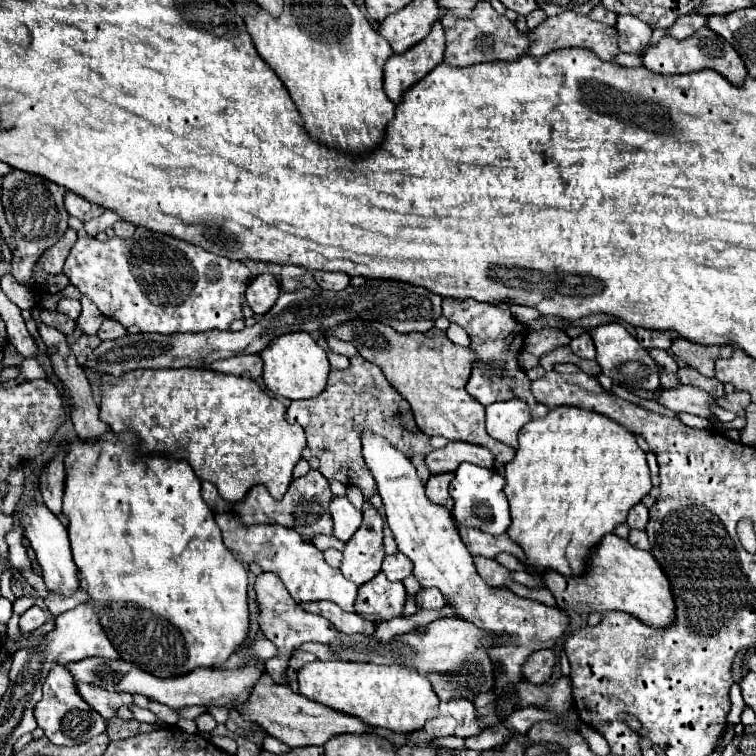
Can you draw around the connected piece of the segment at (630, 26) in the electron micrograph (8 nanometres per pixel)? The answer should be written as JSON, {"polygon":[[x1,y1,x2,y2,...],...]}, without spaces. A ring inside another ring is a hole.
{"polygon":[[620,15,614,29,618,31,618,45,624,53,642,53,652,37,652,29,634,15]]}

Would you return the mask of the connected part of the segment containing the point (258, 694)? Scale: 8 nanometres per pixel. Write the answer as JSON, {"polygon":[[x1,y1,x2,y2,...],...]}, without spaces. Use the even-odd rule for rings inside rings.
{"polygon":[[264,673,258,683,254,685,254,691,244,703,238,703,236,709,246,721,260,725,266,729,268,735,280,739,288,747,306,747,306,745,324,745,336,735,344,733,368,733,368,725,364,725,360,719,354,719,350,715,342,715,334,709,326,709,324,705,310,701,302,697,300,693,290,691,288,685,276,685,268,673]]}

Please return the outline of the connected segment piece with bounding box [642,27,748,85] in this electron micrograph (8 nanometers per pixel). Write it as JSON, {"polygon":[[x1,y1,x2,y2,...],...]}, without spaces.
{"polygon":[[702,27,700,31,696,31,692,37,684,39,684,41,662,37,656,45,646,49,642,59,644,59,644,67,654,73,674,75,674,73,694,73,694,71,702,71,702,69,712,69,712,71,720,73,724,79,728,79,732,85,742,85,744,79,748,77,744,61,734,51,734,47,726,39,722,39,720,35,710,31,708,27]]}

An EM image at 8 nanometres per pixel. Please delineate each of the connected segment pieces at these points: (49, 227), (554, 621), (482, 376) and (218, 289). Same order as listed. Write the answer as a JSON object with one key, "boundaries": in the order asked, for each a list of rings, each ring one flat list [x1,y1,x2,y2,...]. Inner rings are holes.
{"boundaries":[[[12,171,10,175,4,177,4,187,2,187,2,203,4,203,4,213,6,219,14,231,14,241,16,241,16,251,14,251,14,279,20,285,28,285,32,281,32,267,38,261,38,257,50,249,68,229,68,213,64,209,64,193,66,189,44,179,36,177,30,173,22,171]],[[362,435,362,451,368,469,378,483,378,493,384,501,386,519,398,543,398,551,408,555,414,563,414,577,422,587,438,587,446,599,446,605,452,607,460,619,474,623,486,633,498,635,498,643,492,645,490,639,482,639,482,643,486,645,492,663,498,663,494,691,496,695,506,695,508,687,522,681,522,665,526,659,538,649,554,647,556,641,566,633,570,625,568,615,558,607,522,599,504,587,488,585,476,573,472,555,462,543,450,511,430,503,424,495,424,485,418,479,412,461,398,449,390,447,390,443,386,443,386,439,380,435]],[[452,297,443,298,442,315,450,323,458,323,470,335,470,349,476,353,472,375,468,379,466,391,480,401,482,405,490,405,496,401,506,399,522,399,528,403,536,403,530,391,530,379,526,377,524,369,518,365,518,353,524,345,526,327,518,323,508,303,478,303,478,301,458,301]],[[136,227,134,239,112,237,100,243,92,237,80,237,70,249,62,273,108,319,162,335,230,329,234,319,244,319,244,291,250,281,250,269,244,263,144,227]]]}

